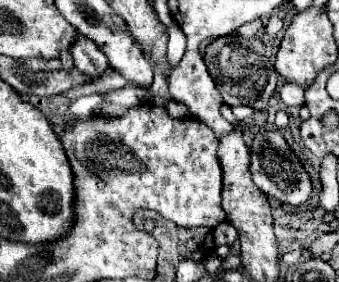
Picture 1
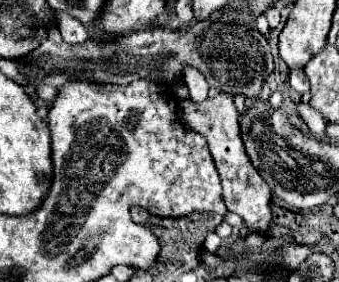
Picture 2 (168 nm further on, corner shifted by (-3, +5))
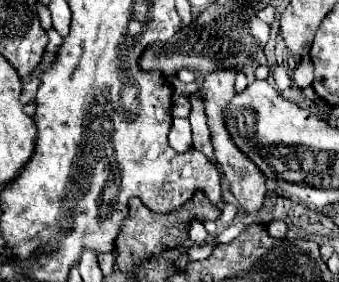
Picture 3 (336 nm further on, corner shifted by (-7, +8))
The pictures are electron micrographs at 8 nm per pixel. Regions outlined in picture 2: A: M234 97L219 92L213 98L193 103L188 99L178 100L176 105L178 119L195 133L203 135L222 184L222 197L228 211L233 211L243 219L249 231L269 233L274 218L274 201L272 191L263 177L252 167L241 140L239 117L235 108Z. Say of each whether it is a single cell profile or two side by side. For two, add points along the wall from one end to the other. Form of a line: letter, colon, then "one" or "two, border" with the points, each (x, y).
A: one

